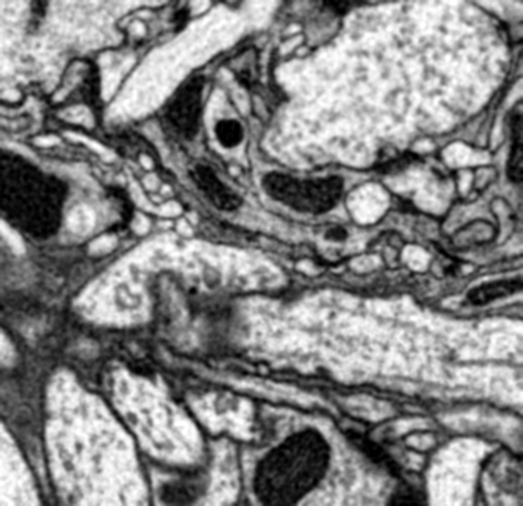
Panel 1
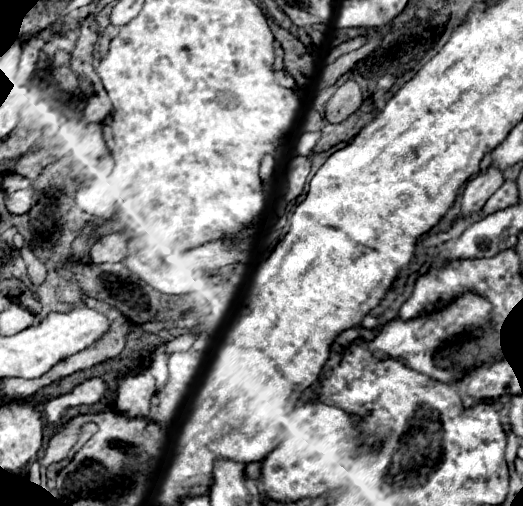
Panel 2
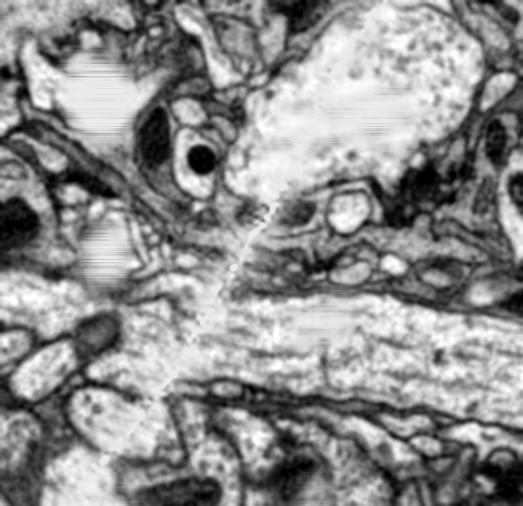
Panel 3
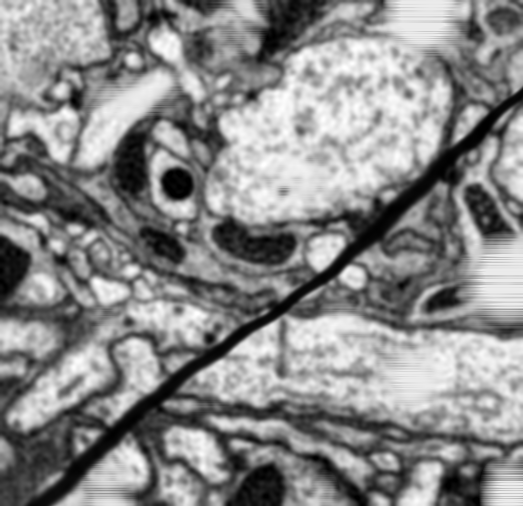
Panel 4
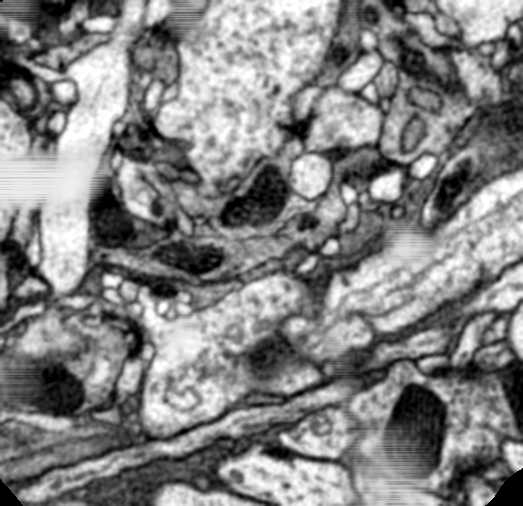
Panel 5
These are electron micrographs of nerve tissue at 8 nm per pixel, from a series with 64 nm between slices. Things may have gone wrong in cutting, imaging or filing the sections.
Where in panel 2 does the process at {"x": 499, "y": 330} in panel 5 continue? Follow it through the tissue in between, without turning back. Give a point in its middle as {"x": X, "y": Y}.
{"x": 506, "y": 197}

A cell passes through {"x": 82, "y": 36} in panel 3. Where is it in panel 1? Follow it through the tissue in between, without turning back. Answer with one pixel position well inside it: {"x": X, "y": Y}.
{"x": 136, "y": 33}

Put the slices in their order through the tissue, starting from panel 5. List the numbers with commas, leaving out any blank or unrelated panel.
5, 1, 4, 3, 2

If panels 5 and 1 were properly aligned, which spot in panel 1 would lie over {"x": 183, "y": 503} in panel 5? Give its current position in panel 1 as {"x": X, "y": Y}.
{"x": 64, "y": 379}

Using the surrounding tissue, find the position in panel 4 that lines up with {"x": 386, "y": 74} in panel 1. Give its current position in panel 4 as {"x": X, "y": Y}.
{"x": 335, "y": 121}

